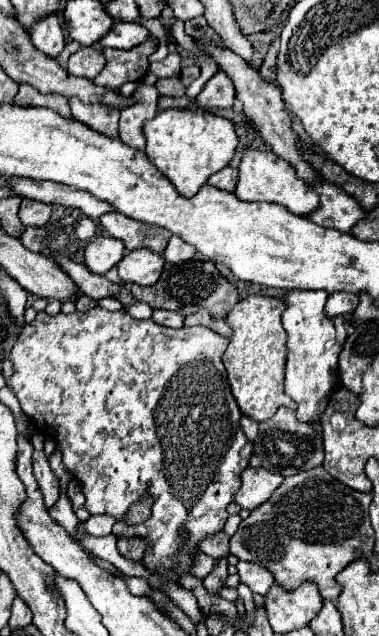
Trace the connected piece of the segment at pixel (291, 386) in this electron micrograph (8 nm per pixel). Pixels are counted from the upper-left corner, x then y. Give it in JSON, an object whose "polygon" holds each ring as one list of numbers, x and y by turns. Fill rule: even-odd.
{"polygon":[[289,291,285,297,287,309,283,313,283,327,287,331,287,371,285,393,297,401,297,419,303,423,319,425,331,393,337,389,337,357,347,339,345,321,353,321,353,311,359,305,355,293,333,293,327,299,325,291],[325,307,325,313,323,313],[327,317,337,321,327,321],[341,317,345,321,341,321]]}

